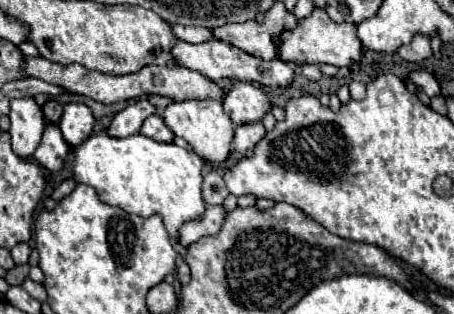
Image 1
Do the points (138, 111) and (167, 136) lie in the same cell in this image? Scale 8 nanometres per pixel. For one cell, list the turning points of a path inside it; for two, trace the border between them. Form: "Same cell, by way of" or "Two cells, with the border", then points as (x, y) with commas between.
Two cells, with the border (140, 133), (140, 129), (143, 125), (143, 122), (149, 116), (157, 114)

